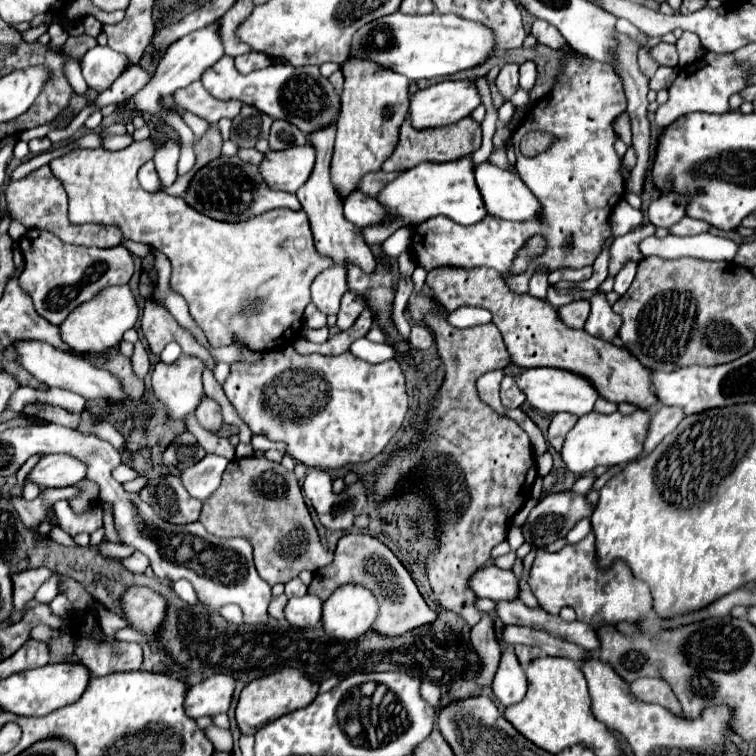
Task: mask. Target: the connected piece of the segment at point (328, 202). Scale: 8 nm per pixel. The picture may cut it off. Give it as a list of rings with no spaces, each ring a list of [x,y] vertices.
[[[335,126],[313,132],[309,136],[309,140],[317,148],[317,162],[315,162],[313,174],[307,180],[307,184],[303,184],[303,188],[299,188],[295,194],[303,206],[303,212],[309,216],[313,238],[315,238],[315,248],[325,256],[331,256],[337,264],[353,262],[353,264],[361,266],[365,272],[373,272],[373,268],[375,268],[373,252],[371,252],[371,248],[367,248],[367,244],[363,244],[363,236],[355,236],[355,232],[359,232],[359,228],[343,216],[341,198],[339,198],[339,194],[335,194],[335,188],[329,178],[329,162],[331,162],[331,154],[333,154]]]

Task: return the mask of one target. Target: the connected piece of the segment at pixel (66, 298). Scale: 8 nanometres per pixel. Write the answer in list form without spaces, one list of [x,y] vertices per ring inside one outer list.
[[[27,230],[23,238],[19,238],[19,248],[21,254],[25,258],[25,268],[19,276],[19,286],[23,292],[27,292],[33,300],[35,312],[39,316],[43,316],[47,322],[51,324],[63,324],[63,320],[83,302],[91,300],[93,296],[97,296],[103,288],[115,286],[115,284],[127,284],[129,278],[133,276],[133,258],[129,254],[129,250],[119,244],[115,248],[87,248],[87,246],[73,246],[73,244],[65,244],[61,242],[55,234],[47,232],[47,230]]]

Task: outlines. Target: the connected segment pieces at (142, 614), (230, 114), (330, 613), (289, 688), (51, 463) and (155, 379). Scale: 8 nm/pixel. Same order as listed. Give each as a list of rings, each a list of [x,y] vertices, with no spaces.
[[[129,588],[123,594],[123,612],[133,626],[153,636],[165,616],[165,598],[149,588]]]
[[[201,82],[189,84],[187,88],[181,88],[173,94],[175,104],[183,110],[189,110],[197,114],[199,118],[205,118],[211,124],[217,124],[221,118],[235,118],[241,112],[243,102],[239,100],[215,100]]]
[[[359,584],[339,586],[323,602],[323,628],[331,638],[355,640],[373,628],[377,616],[375,594]]]
[[[283,668],[271,676],[253,680],[243,688],[237,702],[237,724],[243,734],[255,734],[255,730],[261,728],[263,724],[277,720],[287,712],[305,708],[315,700],[317,694],[319,694],[319,682],[313,682],[305,672],[299,672],[297,668]]]
[[[47,454],[35,464],[27,478],[31,478],[39,488],[73,486],[87,478],[87,464],[75,460],[75,456]]]
[[[181,354],[173,364],[157,362],[151,372],[153,392],[167,406],[173,418],[193,412],[205,396],[201,374],[207,368],[203,360]]]

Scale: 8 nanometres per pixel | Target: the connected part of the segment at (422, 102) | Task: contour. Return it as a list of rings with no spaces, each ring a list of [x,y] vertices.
[[[443,80],[439,84],[433,84],[425,90],[417,90],[411,94],[411,106],[409,106],[409,116],[411,124],[415,128],[437,128],[437,126],[447,126],[453,124],[461,118],[471,116],[471,112],[483,104],[481,94],[477,90],[477,84],[473,80]]]

